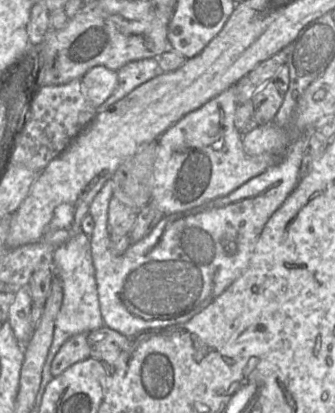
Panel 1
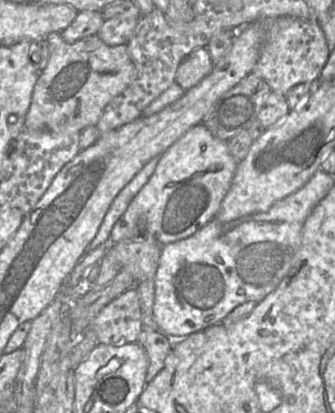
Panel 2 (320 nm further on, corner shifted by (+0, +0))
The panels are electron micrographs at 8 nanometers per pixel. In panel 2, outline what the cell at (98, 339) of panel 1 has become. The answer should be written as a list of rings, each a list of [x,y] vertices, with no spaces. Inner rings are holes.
[[[144,327],[138,335],[137,343],[144,349],[149,360],[146,383],[151,382],[163,369],[173,341],[174,339],[167,337],[162,331],[152,330],[149,327]]]

